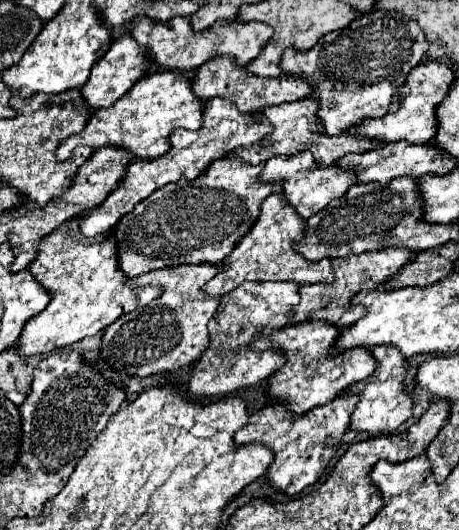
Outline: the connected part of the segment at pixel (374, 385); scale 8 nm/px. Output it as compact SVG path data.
M370 347L370 353L378 363L376 371L368 379L354 383L346 391L348 395L358 397L356 409L350 417L350 431L366 431L370 435L390 433L412 417L412 399L404 387L406 363L404 359L400 359L400 355L396 355L396 347Z

